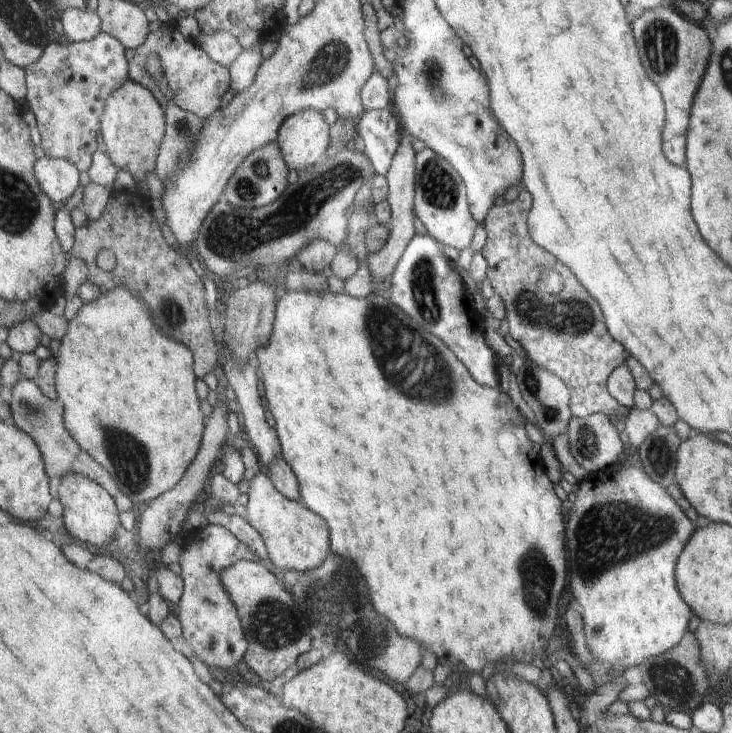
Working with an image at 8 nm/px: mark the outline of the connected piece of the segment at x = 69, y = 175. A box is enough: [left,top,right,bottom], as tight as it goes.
[36,156,80,203]

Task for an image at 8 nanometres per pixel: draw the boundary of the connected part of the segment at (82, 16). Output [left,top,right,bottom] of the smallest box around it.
[60,8,101,42]

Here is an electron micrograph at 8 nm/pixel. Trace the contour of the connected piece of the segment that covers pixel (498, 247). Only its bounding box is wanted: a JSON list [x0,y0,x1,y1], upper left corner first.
[481,184,630,429]

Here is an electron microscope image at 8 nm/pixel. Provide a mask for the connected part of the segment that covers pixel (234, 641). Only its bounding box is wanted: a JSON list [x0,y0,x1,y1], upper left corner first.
[178,524,261,669]

